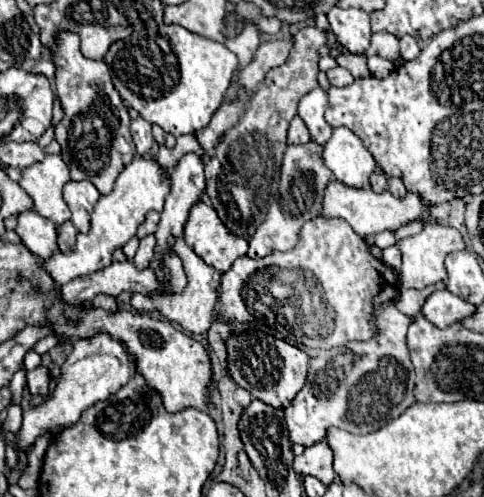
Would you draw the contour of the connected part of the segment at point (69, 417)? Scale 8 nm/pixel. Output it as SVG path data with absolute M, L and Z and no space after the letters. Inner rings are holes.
M98 334L92 340L78 340L74 344L72 354L60 366L60 376L56 380L54 392L48 398L44 398L44 402L40 406L31 405L33 396L28 390L27 382L24 383L20 403L22 406L22 426L16 432L16 446L20 450L26 450L42 434L48 434L56 428L74 426L86 408L112 396L118 388L122 388L130 380L130 376L134 376L134 364L130 360L126 348L122 348L120 342L112 340L108 334Z

